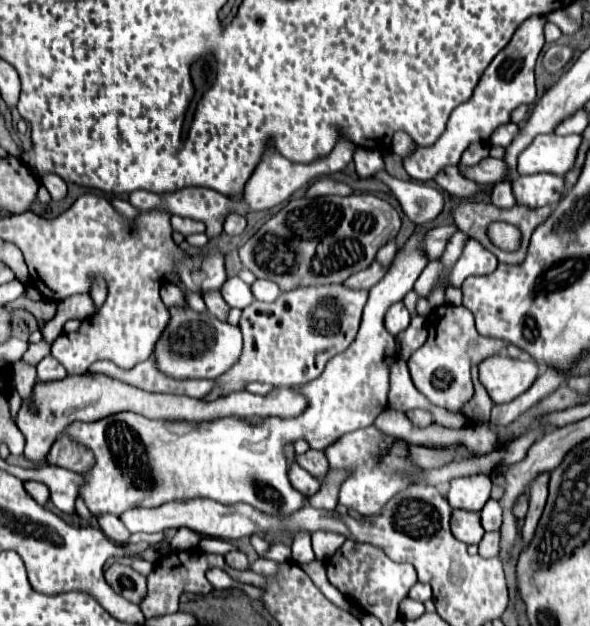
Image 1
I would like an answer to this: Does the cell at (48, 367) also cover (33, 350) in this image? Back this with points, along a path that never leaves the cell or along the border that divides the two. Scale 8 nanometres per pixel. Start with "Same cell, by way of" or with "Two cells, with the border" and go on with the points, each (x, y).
Two cells, with the border (36, 366), (38, 363), (40, 363), (40, 361), (42, 361), (42, 359), (44, 359), (44, 357), (47, 357), (51, 354)

